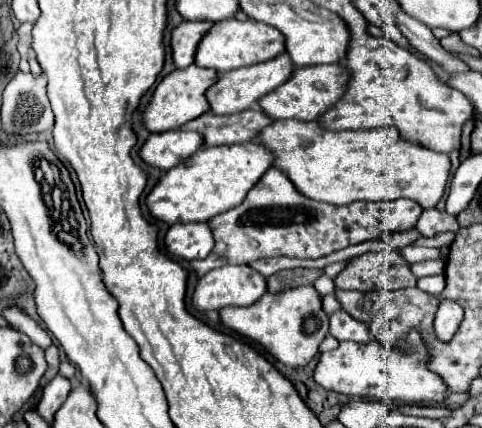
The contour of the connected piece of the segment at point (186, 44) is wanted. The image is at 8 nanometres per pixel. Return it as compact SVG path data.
M181 22L171 34L173 60L177 68L191 66L195 62L195 52L203 36L213 28L211 22Z

